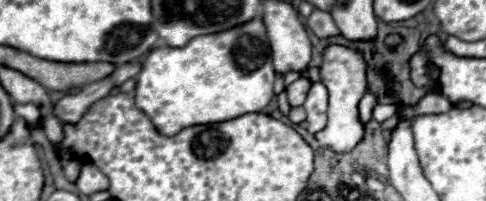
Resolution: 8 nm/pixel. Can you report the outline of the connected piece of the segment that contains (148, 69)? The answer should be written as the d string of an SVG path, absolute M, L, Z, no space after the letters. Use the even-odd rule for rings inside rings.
M257 16L249 24L237 24L229 32L195 36L183 48L153 48L137 78L135 104L153 120L165 136L195 124L215 124L233 120L249 112L261 112L273 98L275 70L263 20Z

